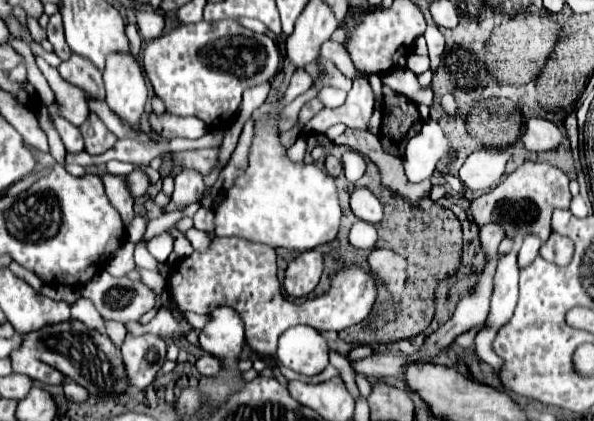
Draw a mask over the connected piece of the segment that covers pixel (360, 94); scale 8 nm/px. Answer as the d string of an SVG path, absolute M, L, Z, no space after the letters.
M368 77L354 81L348 99L338 109L322 109L316 117L306 123L306 133L324 133L334 123L344 123L350 129L368 131L368 121L374 113L374 95Z

